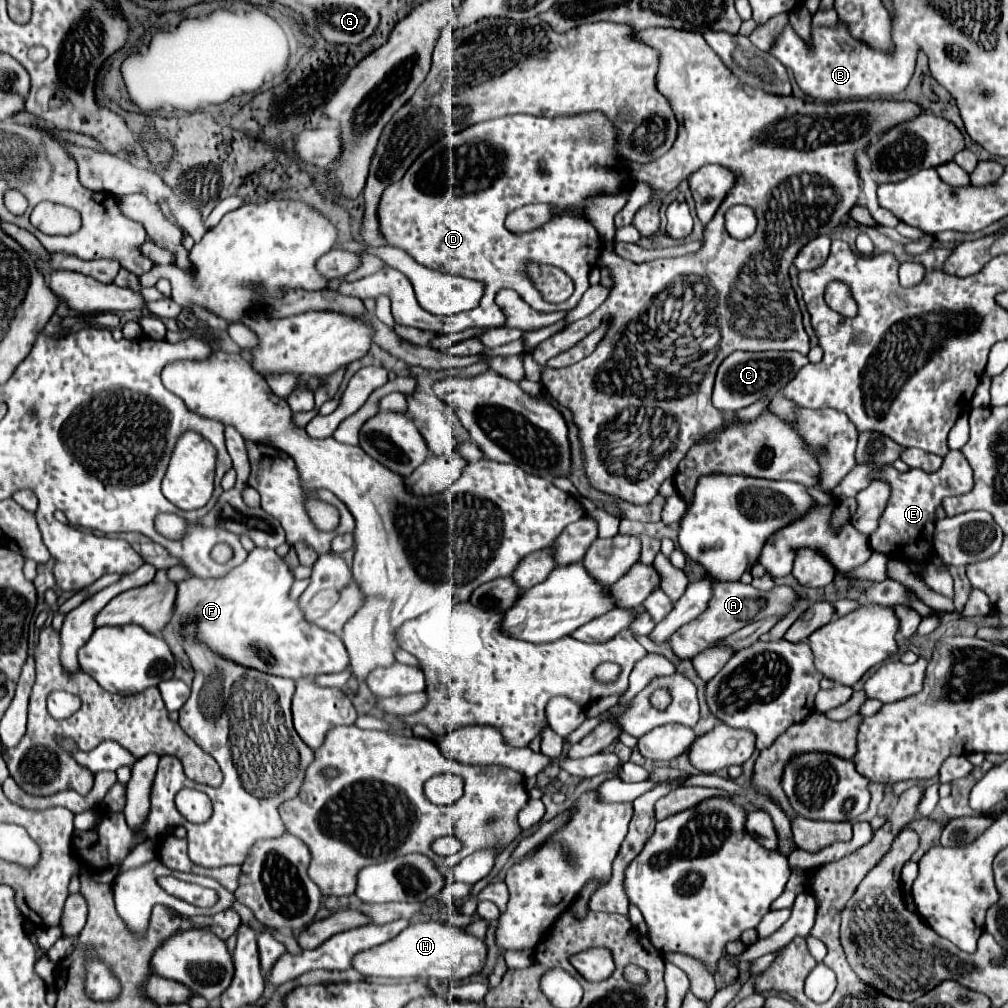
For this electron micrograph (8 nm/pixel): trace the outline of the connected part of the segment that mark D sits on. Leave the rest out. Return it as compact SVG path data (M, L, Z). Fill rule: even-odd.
M585 113L585 115L561 117L561 119L509 115L509 117L499 117L493 121L471 125L465 131L459 131L453 135L445 135L443 139L433 143L427 151L423 151L419 159L415 159L415 163L407 169L407 173L403 175L403 179L399 179L399 183L383 191L377 207L379 231L381 231L381 237L387 241L387 245L403 249L419 265L425 265L427 269L483 281L485 291L479 305L459 315L449 315L449 317L431 315L417 303L411 281L401 271L389 265L383 265L379 271L359 281L341 283L337 291L343 291L343 295L355 295L357 299L363 299L363 301L385 295L391 299L391 313L397 325L407 325L407 327L433 331L433 333L459 333L469 327L503 325L505 317L499 305L495 303L495 295L499 289L505 289L505 287L515 289L525 303L529 303L535 311L541 311L541 313L573 309L583 297L585 289L589 287L589 279L587 279L589 271L597 263L603 251L601 237L595 231L595 227L587 219L575 215L573 209L575 205L583 203L587 197L595 193L617 191L627 181L627 169L619 163L615 143L617 143L617 131L611 127L611 123L603 113ZM529 203L555 203L561 207L561 213L553 221L549 221L543 227L543 231L531 231L523 235L515 235L507 231L505 217L511 211ZM527 261L561 267L565 273L569 273L569 277L575 283L573 295L567 301L557 305L543 301L541 293L533 287L531 279L525 273Z

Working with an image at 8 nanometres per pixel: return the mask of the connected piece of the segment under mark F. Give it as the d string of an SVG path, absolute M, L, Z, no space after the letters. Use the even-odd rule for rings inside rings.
M253 549L245 563L231 569L223 579L189 577L177 587L175 621L177 627L191 617L195 629L193 641L217 651L215 655L231 659L243 667L287 679L307 675L339 673L349 665L343 641L321 627L305 621L297 601L289 599L293 573L273 549Z

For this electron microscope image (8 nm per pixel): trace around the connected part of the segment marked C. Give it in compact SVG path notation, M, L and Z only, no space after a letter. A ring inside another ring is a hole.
M735 351L719 365L715 389L713 389L713 405L725 413L739 411L739 409L763 399L773 389L785 387L799 373L799 369L807 363L809 363L809 359L795 351L765 351L765 353Z

